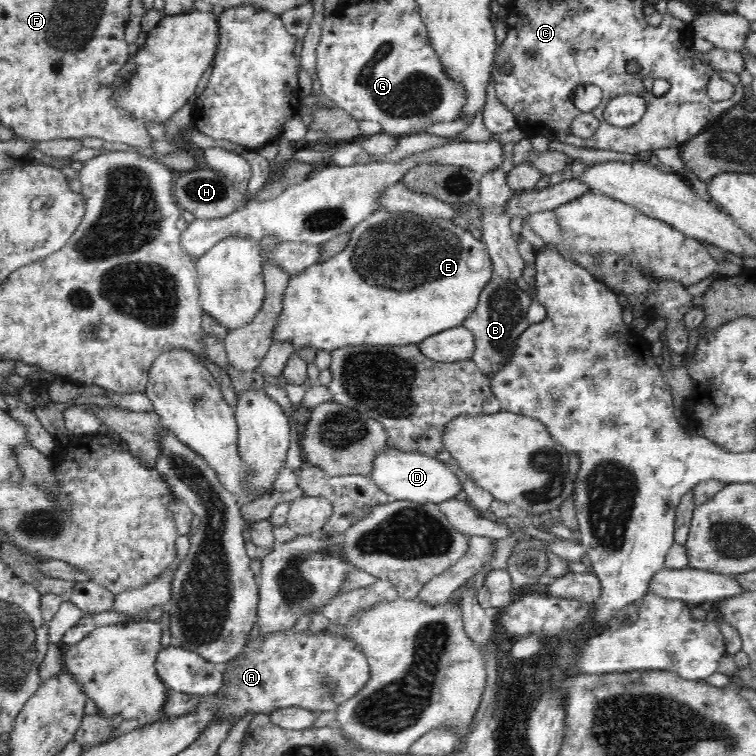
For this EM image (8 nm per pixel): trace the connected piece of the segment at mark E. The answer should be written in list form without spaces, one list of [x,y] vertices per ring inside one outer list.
[[[378,211],[355,226],[350,234],[349,242],[342,252],[328,258],[322,264],[314,264],[310,268],[306,268],[296,278],[291,278],[291,282],[284,293],[282,314],[279,316],[278,326],[274,330],[272,344],[273,342],[289,342],[291,340],[295,351],[304,348],[304,346],[313,345],[317,351],[324,349],[330,352],[334,348],[340,348],[340,346],[344,345],[404,346],[419,343],[433,334],[462,325],[464,320],[478,306],[482,290],[494,277],[494,266],[487,244],[481,238],[475,237],[472,230],[461,228],[461,226],[454,224],[453,220],[446,220],[445,218],[434,218],[427,215],[419,216],[410,212],[390,213],[389,211]]]

